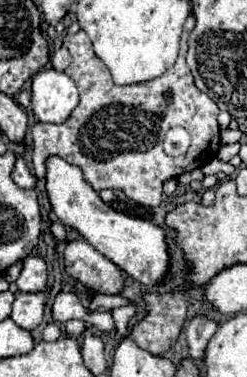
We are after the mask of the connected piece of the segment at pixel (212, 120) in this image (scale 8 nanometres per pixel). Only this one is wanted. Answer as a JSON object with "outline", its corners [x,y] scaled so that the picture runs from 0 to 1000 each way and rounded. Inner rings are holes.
{"outline":[[[765,42],[733,90],[725,154],[652,207],[530,223],[466,228],[433,175],[385,149],[360,95],[320,80],[312,90],[271,90],[255,122],[287,138],[287,170],[271,196],[320,233],[320,276],[287,308],[247,329],[150,324],[126,340],[134,361],[134,440],[142,467],[182,467],[182,424],[215,408],[247,414],[279,435],[304,435],[336,451],[360,488],[409,509],[425,499],[498,504],[514,525],[579,546],[644,546],[660,531],[660,483],[717,472],[725,462],[789,451],[879,414],[887,403],[887,286],[879,276],[798,239],[781,202],[749,170],[757,101],[789,69],[789,48]],[[700,334],[741,334],[781,355],[765,403],[692,419],[660,403],[668,345]]]}

